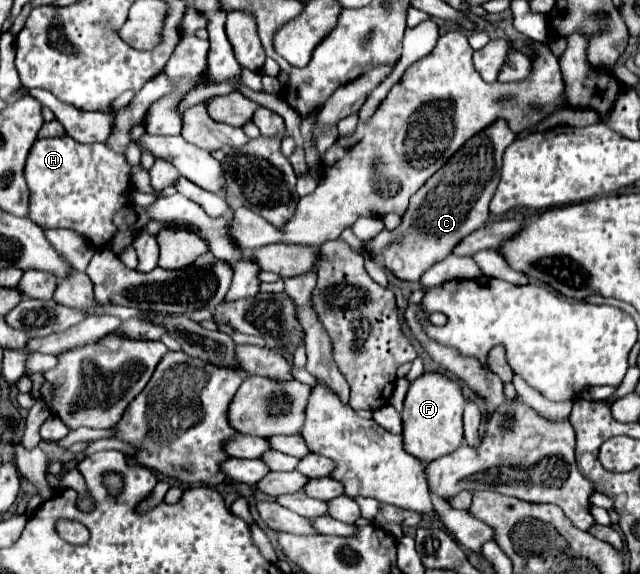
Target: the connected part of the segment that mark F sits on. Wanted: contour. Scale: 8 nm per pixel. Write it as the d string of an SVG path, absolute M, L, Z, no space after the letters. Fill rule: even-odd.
M423 373L417 377L405 397L403 407L403 443L407 453L421 461L433 461L455 451L463 443L463 407L465 397L459 383L443 373Z

